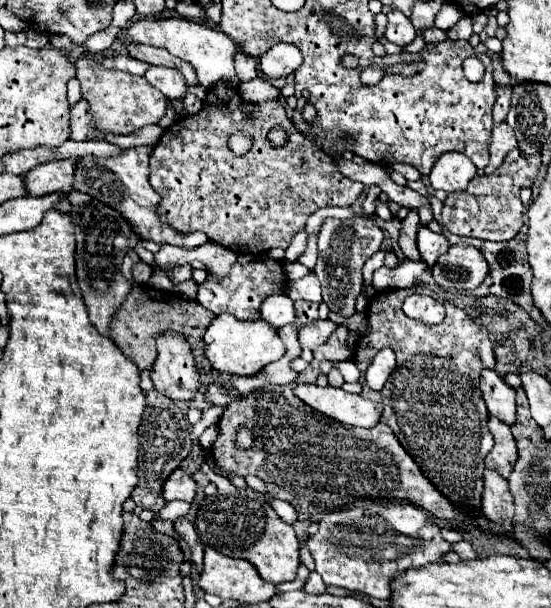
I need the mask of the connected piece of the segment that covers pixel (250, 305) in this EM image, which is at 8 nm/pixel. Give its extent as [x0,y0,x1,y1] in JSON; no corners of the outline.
[196,258,286,320]

